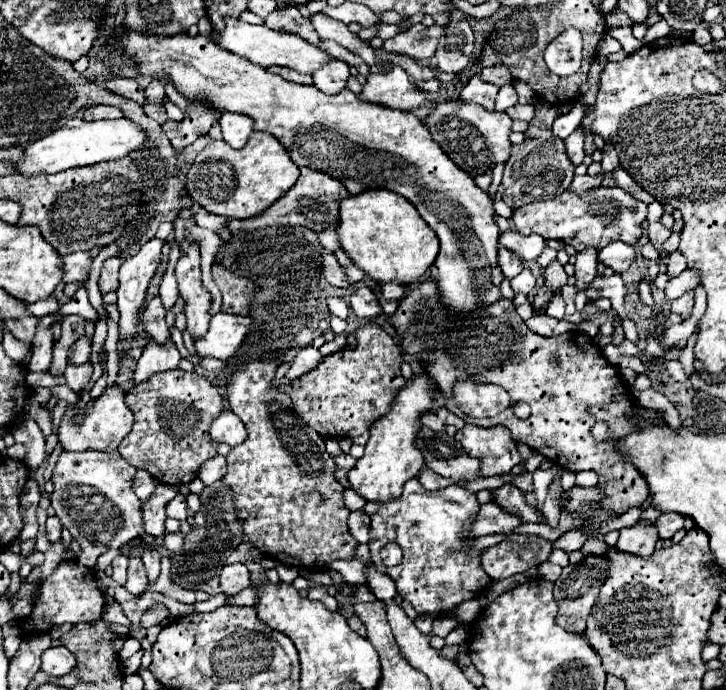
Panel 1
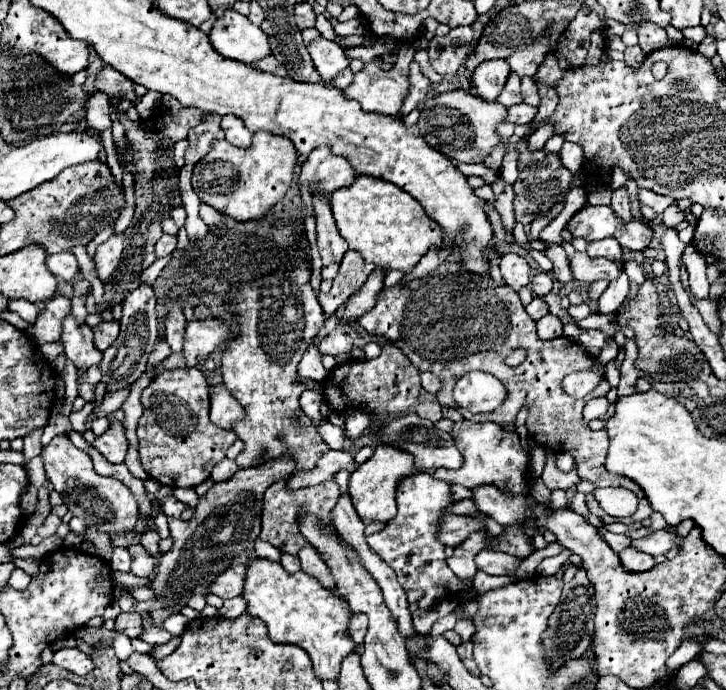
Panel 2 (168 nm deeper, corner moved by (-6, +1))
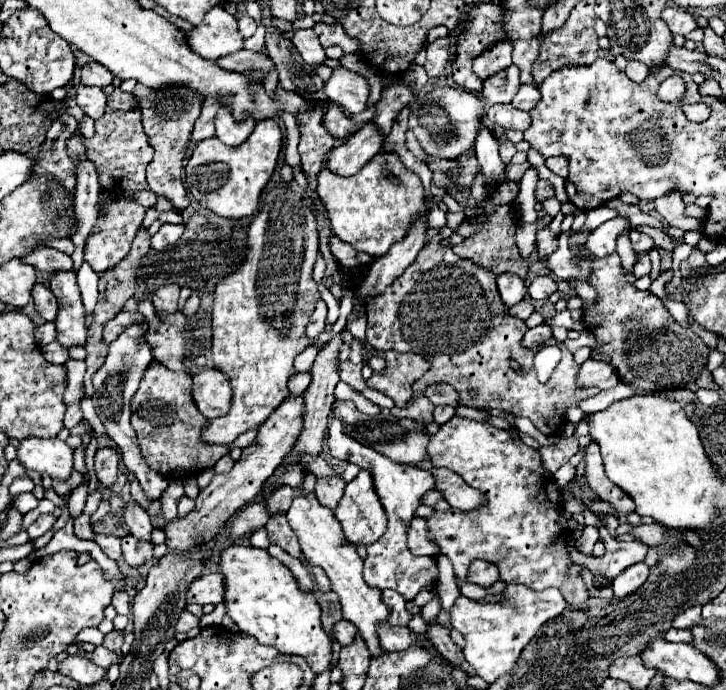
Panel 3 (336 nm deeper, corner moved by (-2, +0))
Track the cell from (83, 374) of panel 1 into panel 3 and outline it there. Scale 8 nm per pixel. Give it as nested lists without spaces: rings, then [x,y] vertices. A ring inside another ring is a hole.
[[[57,271],[49,277],[49,289],[57,297],[59,313],[55,319],[57,341],[65,347],[85,345],[85,309],[81,303],[81,293],[77,285],[75,271]]]

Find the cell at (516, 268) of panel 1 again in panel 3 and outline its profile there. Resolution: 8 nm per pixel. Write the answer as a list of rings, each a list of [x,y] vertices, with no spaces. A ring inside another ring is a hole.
[[[499,275],[497,277],[497,289],[501,295],[501,301],[505,307],[517,305],[525,297],[525,281],[517,275]]]

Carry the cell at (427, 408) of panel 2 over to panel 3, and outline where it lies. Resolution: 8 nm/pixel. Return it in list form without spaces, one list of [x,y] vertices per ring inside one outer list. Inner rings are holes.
[[[419,395],[417,399],[413,399],[403,409],[393,407],[391,415],[395,415],[395,417],[409,417],[409,419],[423,419],[423,421],[431,423],[433,421],[433,409],[435,409],[435,405],[425,395]]]

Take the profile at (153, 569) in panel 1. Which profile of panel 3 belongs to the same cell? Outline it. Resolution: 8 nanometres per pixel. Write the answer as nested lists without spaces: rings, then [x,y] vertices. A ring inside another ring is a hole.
[[[131,501],[131,503],[123,505],[123,521],[129,527],[129,533],[133,537],[137,537],[137,539],[151,539],[153,525],[149,523],[147,511],[137,501]]]

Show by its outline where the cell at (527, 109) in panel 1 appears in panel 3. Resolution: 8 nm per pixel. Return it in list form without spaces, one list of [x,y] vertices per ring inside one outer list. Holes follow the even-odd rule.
[[[491,105],[487,107],[487,119],[503,129],[517,129],[517,131],[525,131],[531,125],[531,117],[529,113],[517,111],[513,105]]]

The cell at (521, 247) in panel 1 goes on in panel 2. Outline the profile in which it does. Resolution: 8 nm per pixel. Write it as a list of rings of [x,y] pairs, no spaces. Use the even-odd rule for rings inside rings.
[[[503,178],[491,184],[493,194],[497,198],[497,212],[501,216],[501,224],[505,232],[511,236],[513,232],[513,186],[507,184]]]

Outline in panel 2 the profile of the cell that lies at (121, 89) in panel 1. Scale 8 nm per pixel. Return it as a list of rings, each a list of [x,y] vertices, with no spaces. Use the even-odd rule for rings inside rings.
[[[105,66],[95,80],[95,88],[105,92],[107,96],[117,96],[117,94],[127,94],[127,92],[135,92],[135,84],[121,76],[121,72],[117,72],[111,66]]]

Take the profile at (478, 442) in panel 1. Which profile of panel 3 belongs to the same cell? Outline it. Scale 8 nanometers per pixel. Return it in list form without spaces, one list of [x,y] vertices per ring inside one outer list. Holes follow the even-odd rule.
[[[453,417],[445,425],[441,425],[437,435],[433,435],[429,439],[427,453],[429,453],[433,467],[447,467],[447,469],[455,471],[459,477],[463,477],[463,481],[469,487],[475,487],[485,495],[485,503],[477,509],[477,513],[451,509],[446,512],[436,511],[427,519],[429,539],[439,545],[439,551],[445,557],[449,557],[449,561],[453,563],[455,575],[459,579],[465,581],[471,561],[485,559],[485,561],[497,565],[499,579],[507,585],[519,583],[533,591],[543,591],[543,589],[555,587],[563,593],[563,597],[569,605],[583,605],[589,599],[587,585],[581,579],[583,567],[573,563],[573,559],[567,551],[569,533],[563,535],[565,529],[559,525],[559,517],[561,517],[561,509],[563,509],[561,491],[557,489],[553,475],[541,467],[541,455],[537,449],[527,447],[525,443],[513,439],[513,435],[509,431],[497,429],[489,423]]]

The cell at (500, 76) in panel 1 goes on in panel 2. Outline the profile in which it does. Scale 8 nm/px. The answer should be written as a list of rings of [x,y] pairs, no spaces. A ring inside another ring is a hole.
[[[545,38],[529,44],[525,50],[521,52],[513,52],[509,58],[507,58],[507,64],[511,66],[511,72],[517,74],[517,76],[533,76],[539,68],[539,64],[543,62],[545,54],[547,54],[547,48],[549,48],[549,42],[545,42]]]

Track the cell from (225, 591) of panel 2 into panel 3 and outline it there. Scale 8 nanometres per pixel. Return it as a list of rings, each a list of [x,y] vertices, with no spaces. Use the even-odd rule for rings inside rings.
[[[209,573],[209,575],[201,575],[199,579],[195,579],[187,591],[187,603],[199,603],[199,605],[207,605],[207,603],[221,603],[223,601],[223,593],[225,593],[225,585],[221,575],[217,573]]]

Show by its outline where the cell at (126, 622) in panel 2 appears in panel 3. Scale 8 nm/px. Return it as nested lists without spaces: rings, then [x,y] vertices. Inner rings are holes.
[[[111,631],[109,635],[105,635],[103,647],[107,647],[109,651],[113,651],[113,653],[119,653],[121,645],[123,645],[123,633],[121,633],[121,631]]]

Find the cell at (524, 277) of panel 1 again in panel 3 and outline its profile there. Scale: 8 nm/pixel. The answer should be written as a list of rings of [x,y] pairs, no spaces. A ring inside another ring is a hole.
[[[537,277],[531,285],[529,285],[529,295],[537,301],[545,301],[549,299],[551,293],[557,291],[557,281],[551,277]]]

